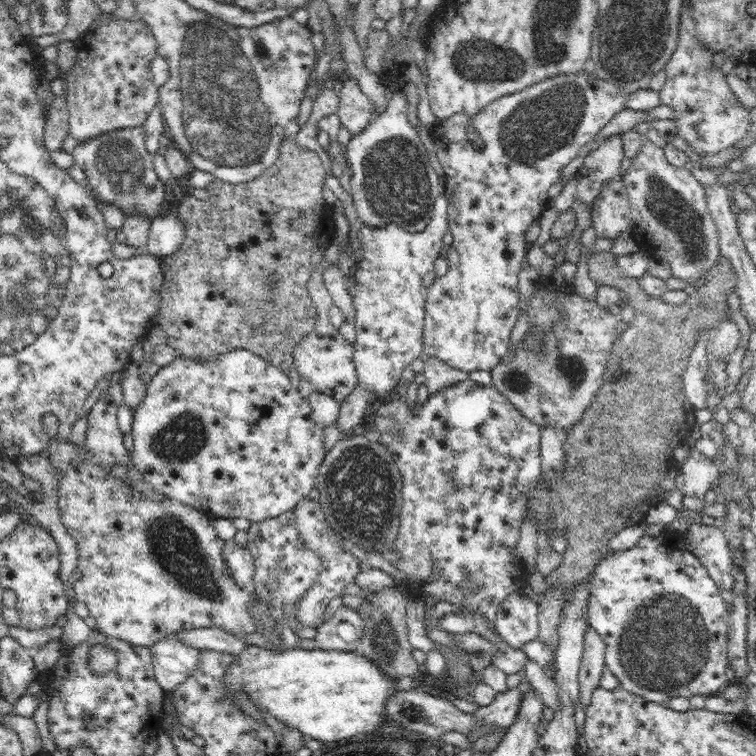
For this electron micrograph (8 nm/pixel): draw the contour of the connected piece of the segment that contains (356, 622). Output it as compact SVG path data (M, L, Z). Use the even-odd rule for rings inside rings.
M344 605L317 627L314 642L322 650L355 651L363 634L363 619Z

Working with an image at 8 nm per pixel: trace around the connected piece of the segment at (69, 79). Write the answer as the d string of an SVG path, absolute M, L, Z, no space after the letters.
M138 12L133 20L112 20L108 15L102 21L94 20L90 30L81 38L78 44L88 50L80 50L74 67L65 74L64 94L67 96L69 108L69 134L78 143L96 139L105 132L130 128L145 122L150 111L159 103L159 88L151 72L151 63L157 56L156 38L150 28L142 21Z

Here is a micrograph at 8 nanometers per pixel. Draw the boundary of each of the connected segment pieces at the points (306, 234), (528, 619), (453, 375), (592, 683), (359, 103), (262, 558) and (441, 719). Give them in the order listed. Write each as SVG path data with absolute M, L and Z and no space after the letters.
M282 138L278 159L275 164L262 173L258 178L246 181L246 184L230 184L230 181L218 180L215 178L207 186L208 198L200 200L193 194L187 194L177 206L177 217L185 224L185 237L179 244L178 250L172 254L161 257L161 267L164 275L163 284L160 290L161 306L157 324L164 329L167 334L166 343L173 348L175 355L189 360L216 360L220 354L226 354L230 350L245 348L250 352L261 356L266 362L273 364L276 368L282 369L287 374L294 388L298 389L301 376L294 364L294 346L304 340L311 330L314 330L317 324L317 309L314 307L313 300L308 292L308 283L310 276L318 264L324 258L326 243L333 239L332 231L327 229L324 220L328 216L324 208L324 198L322 197L322 188L324 188L324 179L327 174L320 158L316 153L308 148L300 148L294 138Z
M522 593L508 595L497 610L494 628L512 647L521 649L526 642L536 640L539 634L537 614L539 605Z
M435 356L424 358L424 361L424 383L429 394L440 392L440 390L448 388L450 384L456 384L456 382L462 382L469 378L469 373L465 370L452 368L448 366L448 363L438 360Z
M589 626L586 629L582 662L578 672L579 704L584 709L586 706L590 706L592 694L599 686L600 678L602 678L606 648L602 636L593 626Z
M349 79L337 88L339 94L339 116L341 126L353 135L359 134L375 117L373 106L366 94L359 88L356 79Z
M294 510L284 512L277 518L252 522L247 532L246 549L255 561L255 576L252 577L251 587L256 596L268 605L274 619L285 618L290 624L295 622L295 606L323 568L316 552L300 541Z
M414 686L409 690L399 690L396 688L396 692L386 700L386 716L392 720L396 720L398 724L408 728L408 730L414 730L414 732L422 732L424 736L434 744L442 740L442 734L453 730L460 731L462 734L468 735L470 732L474 732L475 736L484 736L486 734L494 734L498 732L500 736L504 736L508 732L507 728L496 727L480 727L474 713L466 713L459 710L451 700L446 698L436 697L429 693L420 693L414 689Z

